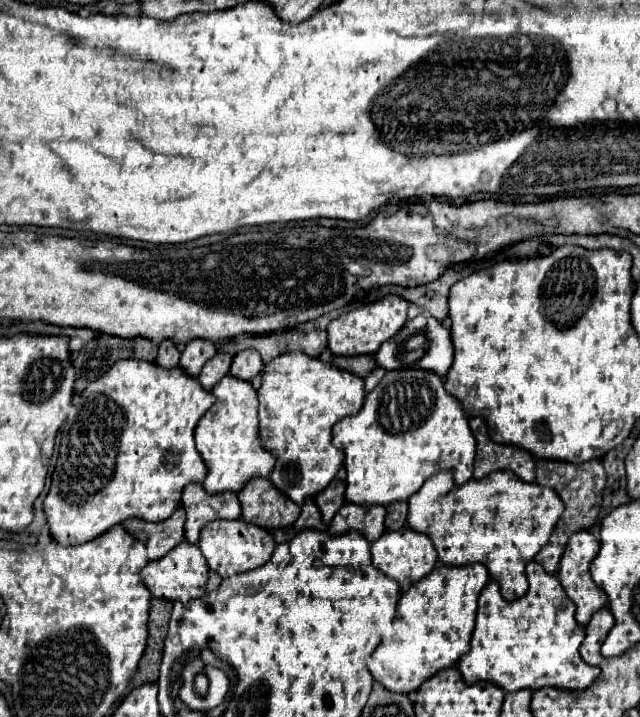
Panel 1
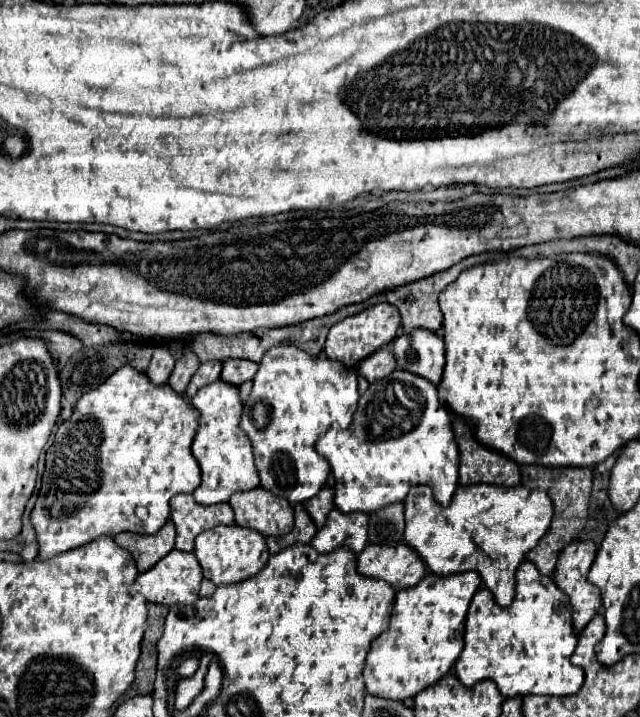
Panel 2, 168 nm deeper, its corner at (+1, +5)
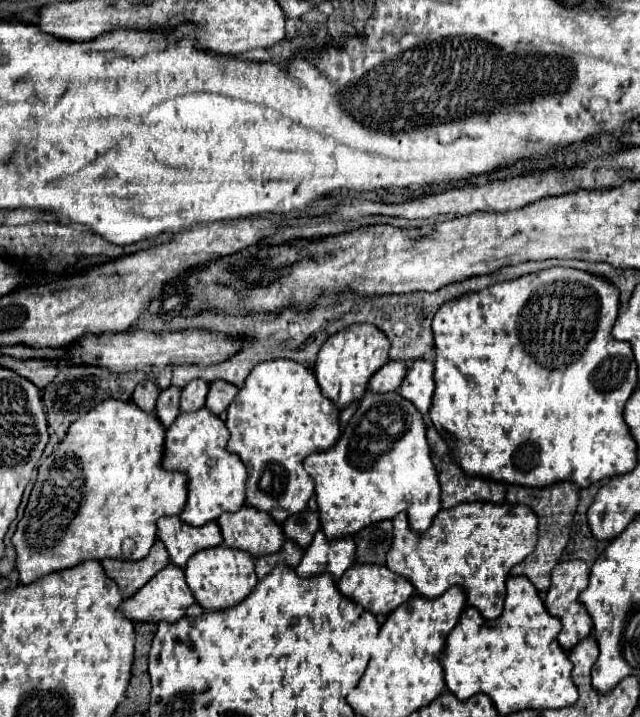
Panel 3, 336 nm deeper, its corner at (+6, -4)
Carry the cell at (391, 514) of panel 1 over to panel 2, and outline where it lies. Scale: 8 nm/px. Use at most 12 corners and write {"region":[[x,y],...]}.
{"region":[[404,506],[370,514],[372,544],[404,540]]}

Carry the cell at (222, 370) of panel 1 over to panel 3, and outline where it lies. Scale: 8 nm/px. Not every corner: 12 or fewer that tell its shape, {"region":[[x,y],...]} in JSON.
{"region":[[191,381],[181,391],[181,413],[205,405],[209,385]]}

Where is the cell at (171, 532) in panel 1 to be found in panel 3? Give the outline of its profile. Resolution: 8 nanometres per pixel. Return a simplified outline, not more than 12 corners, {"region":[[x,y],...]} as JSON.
{"region":[[155,541],[141,561],[105,559],[105,575],[123,599],[133,597],[169,563]]}

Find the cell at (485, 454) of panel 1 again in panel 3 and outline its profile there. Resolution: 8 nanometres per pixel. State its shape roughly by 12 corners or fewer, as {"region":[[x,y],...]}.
{"region":[[429,425],[427,441],[441,481],[441,507],[503,503],[505,485],[467,479]]}

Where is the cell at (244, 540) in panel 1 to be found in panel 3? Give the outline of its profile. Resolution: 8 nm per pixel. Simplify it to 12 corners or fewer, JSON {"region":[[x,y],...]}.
{"region":[[223,545],[195,553],[185,577],[203,611],[257,585],[253,557]]}

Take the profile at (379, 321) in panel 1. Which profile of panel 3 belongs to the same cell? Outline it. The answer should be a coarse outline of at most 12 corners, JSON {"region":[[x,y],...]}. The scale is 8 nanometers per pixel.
{"region":[[375,325],[329,337],[317,357],[321,393],[343,411],[389,361]]}

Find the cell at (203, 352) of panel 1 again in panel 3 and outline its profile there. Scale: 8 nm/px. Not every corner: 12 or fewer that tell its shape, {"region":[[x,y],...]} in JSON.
{"region":[[179,387],[161,391],[155,415],[167,429],[179,415]]}

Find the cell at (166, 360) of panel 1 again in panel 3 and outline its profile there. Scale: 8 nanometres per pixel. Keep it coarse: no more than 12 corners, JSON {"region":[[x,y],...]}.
{"region":[[151,381],[135,389],[131,401],[141,411],[151,413],[159,397]]}

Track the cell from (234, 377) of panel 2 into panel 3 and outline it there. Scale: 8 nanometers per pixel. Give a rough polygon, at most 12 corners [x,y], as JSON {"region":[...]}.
{"region":[[215,381],[209,385],[205,407],[221,415],[239,387]]}

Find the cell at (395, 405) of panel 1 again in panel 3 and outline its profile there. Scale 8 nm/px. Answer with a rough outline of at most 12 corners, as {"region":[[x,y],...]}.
{"region":[[367,391],[337,445],[305,457],[329,541],[441,489],[423,417]]}

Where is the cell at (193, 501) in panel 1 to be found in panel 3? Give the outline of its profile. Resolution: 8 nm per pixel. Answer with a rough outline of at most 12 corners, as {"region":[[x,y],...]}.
{"region":[[179,517],[157,521],[157,537],[169,559],[185,567],[197,551],[219,547],[211,521],[191,527]]}

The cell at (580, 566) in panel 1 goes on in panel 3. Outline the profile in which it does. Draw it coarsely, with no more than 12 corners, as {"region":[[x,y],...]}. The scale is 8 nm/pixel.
{"region":[[559,563],[545,607],[563,625],[559,645],[573,649],[593,629],[579,603],[589,569]]}

